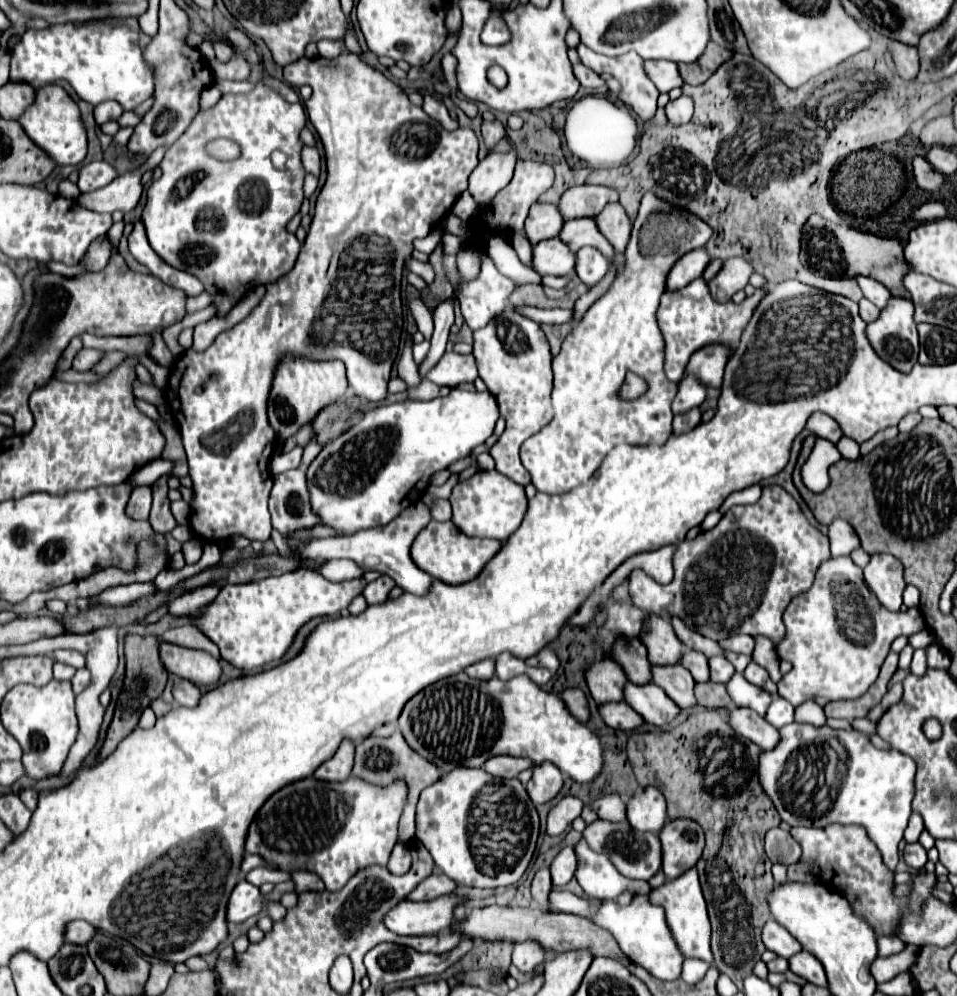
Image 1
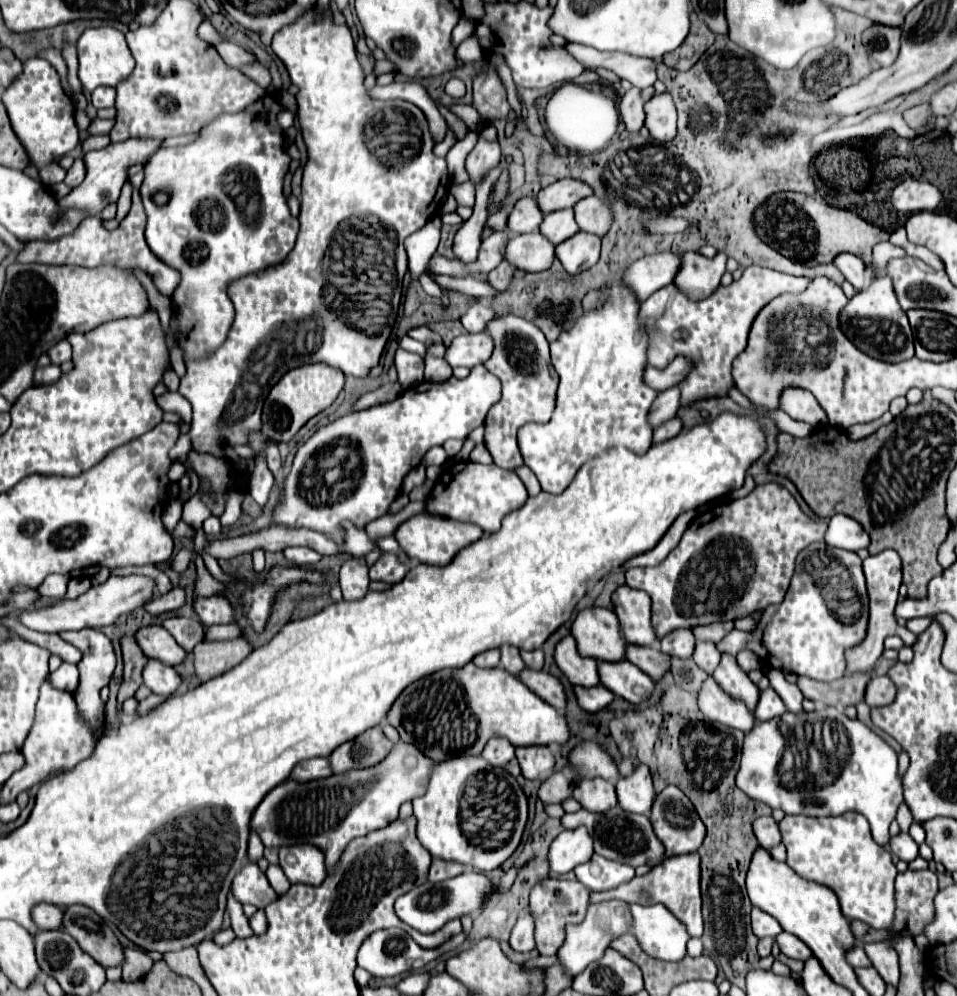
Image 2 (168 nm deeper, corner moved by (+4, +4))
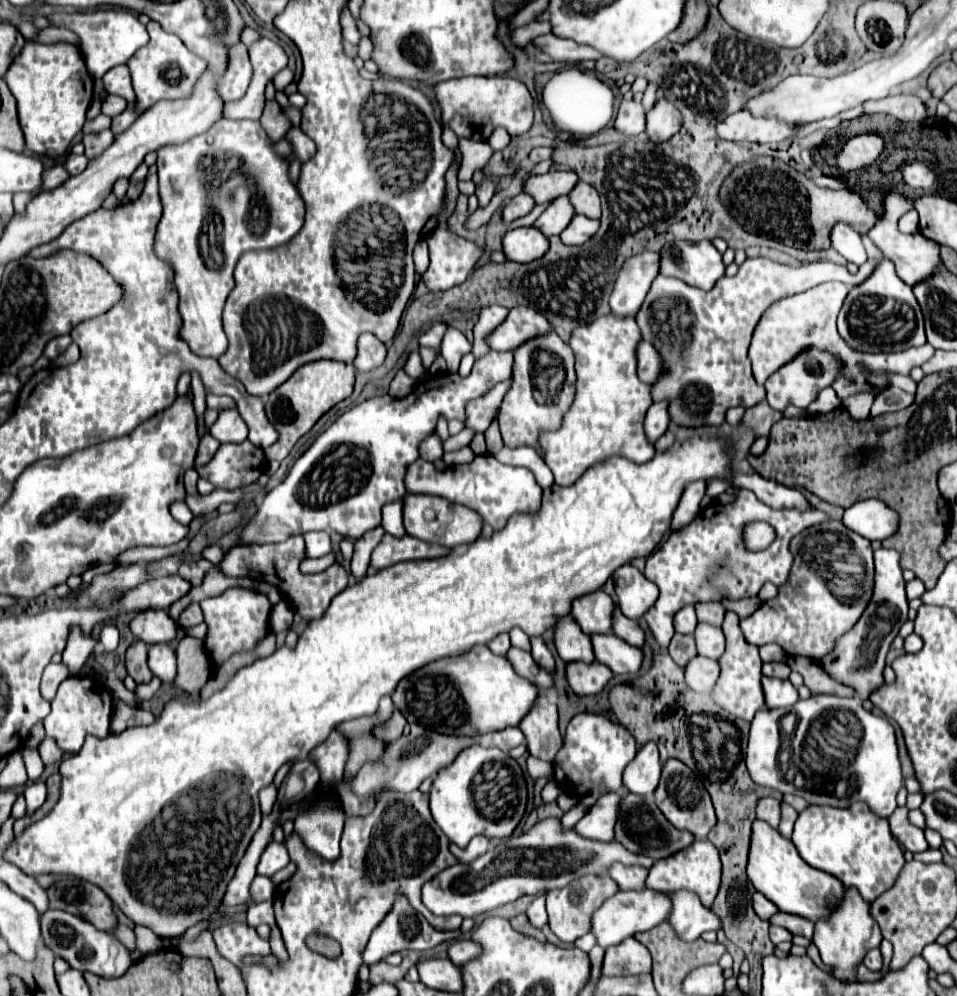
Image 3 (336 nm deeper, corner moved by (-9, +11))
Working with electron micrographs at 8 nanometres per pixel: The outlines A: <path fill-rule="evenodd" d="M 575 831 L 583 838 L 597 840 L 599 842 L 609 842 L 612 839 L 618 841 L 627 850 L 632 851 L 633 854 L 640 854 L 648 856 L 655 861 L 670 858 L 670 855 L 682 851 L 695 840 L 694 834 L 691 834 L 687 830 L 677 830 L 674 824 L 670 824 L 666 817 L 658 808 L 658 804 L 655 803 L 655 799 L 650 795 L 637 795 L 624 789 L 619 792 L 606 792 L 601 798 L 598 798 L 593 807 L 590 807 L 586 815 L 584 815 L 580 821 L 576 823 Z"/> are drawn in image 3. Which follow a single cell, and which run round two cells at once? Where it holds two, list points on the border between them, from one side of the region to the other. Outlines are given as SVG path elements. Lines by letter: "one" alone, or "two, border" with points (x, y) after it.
A: two, border (622, 791), (622, 797), (618, 804), (618, 814), (614, 823), (614, 838)

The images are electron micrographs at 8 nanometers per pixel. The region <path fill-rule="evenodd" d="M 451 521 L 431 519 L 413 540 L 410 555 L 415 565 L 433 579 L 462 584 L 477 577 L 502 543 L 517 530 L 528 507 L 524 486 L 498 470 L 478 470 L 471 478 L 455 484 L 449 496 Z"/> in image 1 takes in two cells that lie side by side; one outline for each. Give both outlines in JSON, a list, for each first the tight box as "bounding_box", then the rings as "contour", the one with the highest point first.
[{"bounding_box":[449,470,528,543],"contour":[[[478,470],[471,478],[455,484],[449,496],[451,523],[471,537],[497,539],[504,543],[517,530],[528,507],[524,486],[511,480],[498,470]]]},{"bounding_box":[410,519,502,584],"contour":[[[431,519],[417,537],[413,540],[410,555],[415,565],[429,574],[433,579],[446,584],[462,584],[477,577],[486,562],[497,554],[502,543],[497,539],[471,537],[458,530],[451,521],[436,521]]]}]

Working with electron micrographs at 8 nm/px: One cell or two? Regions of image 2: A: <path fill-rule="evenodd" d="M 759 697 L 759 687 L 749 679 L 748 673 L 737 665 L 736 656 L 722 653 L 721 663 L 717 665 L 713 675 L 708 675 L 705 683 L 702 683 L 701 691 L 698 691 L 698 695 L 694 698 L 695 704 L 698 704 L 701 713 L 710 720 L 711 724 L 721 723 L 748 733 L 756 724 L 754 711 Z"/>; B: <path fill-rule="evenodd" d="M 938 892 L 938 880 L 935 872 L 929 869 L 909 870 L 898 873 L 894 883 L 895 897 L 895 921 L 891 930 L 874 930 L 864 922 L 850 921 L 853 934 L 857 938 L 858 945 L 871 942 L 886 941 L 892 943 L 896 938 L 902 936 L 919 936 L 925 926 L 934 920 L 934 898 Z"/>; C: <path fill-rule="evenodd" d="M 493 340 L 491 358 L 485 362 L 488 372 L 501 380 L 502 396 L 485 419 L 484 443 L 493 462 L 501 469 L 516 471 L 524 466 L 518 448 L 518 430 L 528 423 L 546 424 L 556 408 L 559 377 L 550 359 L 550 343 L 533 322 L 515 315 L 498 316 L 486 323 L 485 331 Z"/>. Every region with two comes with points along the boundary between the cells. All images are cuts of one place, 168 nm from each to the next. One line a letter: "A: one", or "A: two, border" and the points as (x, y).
A: two, border (712, 675), (714, 681), (726, 693), (737, 697), (753, 713)
B: one
C: one

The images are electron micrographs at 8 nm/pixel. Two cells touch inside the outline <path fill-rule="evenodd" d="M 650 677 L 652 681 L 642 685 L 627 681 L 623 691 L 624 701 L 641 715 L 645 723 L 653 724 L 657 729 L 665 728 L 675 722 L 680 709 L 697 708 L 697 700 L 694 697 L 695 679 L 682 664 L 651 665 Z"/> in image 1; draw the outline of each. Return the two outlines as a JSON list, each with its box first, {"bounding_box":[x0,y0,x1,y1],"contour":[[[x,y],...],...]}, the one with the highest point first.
[{"bounding_box":[650,664,697,709],"contour":[[[682,664],[651,665],[650,677],[653,684],[660,686],[679,709],[697,708],[697,700],[694,697],[695,679]]]},{"bounding_box":[623,681,680,729],"contour":[[[627,681],[623,691],[624,701],[638,712],[644,722],[661,729],[675,722],[680,709],[653,681],[642,685]]]}]

